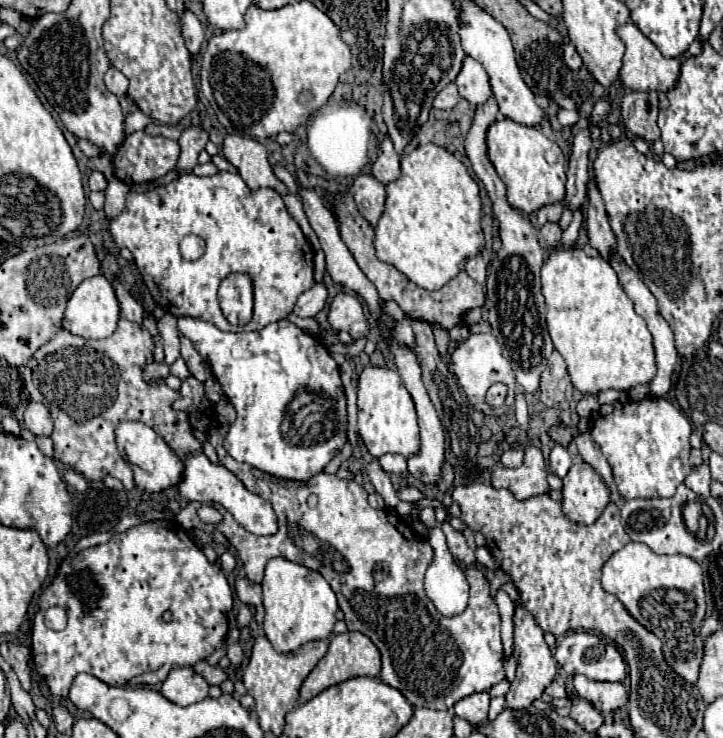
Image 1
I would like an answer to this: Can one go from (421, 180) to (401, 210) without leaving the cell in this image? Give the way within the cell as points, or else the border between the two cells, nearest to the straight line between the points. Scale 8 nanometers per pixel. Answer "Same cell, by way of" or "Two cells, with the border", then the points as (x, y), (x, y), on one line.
Same cell, by way of (410, 193)

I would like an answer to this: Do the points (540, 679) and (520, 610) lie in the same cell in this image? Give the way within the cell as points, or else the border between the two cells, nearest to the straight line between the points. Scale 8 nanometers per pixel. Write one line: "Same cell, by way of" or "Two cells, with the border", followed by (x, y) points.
Same cell, by way of (522, 635), (527, 620)

